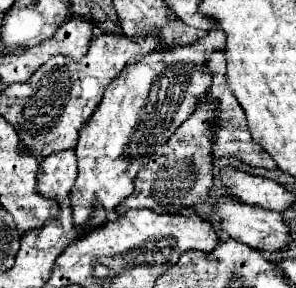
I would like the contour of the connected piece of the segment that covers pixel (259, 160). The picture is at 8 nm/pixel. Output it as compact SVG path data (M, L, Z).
M215 52L207 64L207 68L213 72L213 88L207 92L207 96L219 96L221 100L221 106L219 106L219 112L223 112L223 124L219 124L219 128L215 128L215 156L217 158L225 158L225 156L231 156L231 158L239 158L241 162L249 164L249 166L255 166L255 168L267 168L267 170L273 170L277 168L275 160L259 146L253 142L251 134L249 134L249 128L247 128L247 118L245 118L245 112L243 108L239 108L239 102L235 100L233 92L231 92L231 86L227 84L225 80L225 60L223 60L223 52Z

